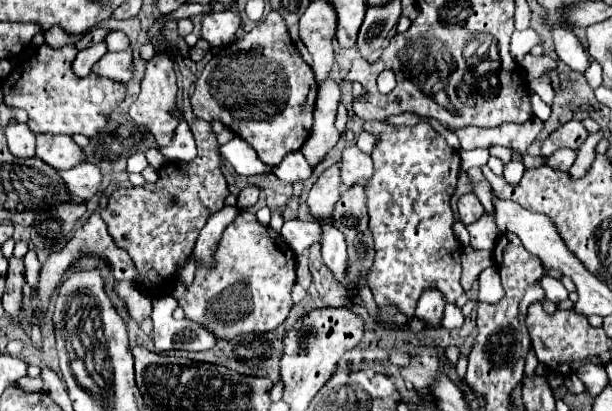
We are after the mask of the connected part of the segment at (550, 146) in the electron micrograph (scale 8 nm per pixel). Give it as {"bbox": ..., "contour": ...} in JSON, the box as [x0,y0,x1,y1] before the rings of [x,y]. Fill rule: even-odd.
{"bbox":[543,120,589,156],"contour":[[[571,120],[571,122],[563,124],[561,128],[557,128],[543,142],[543,156],[549,156],[559,148],[577,150],[587,140],[587,136],[589,136],[589,132],[585,130],[585,126],[581,122],[577,122],[577,120]]]}

